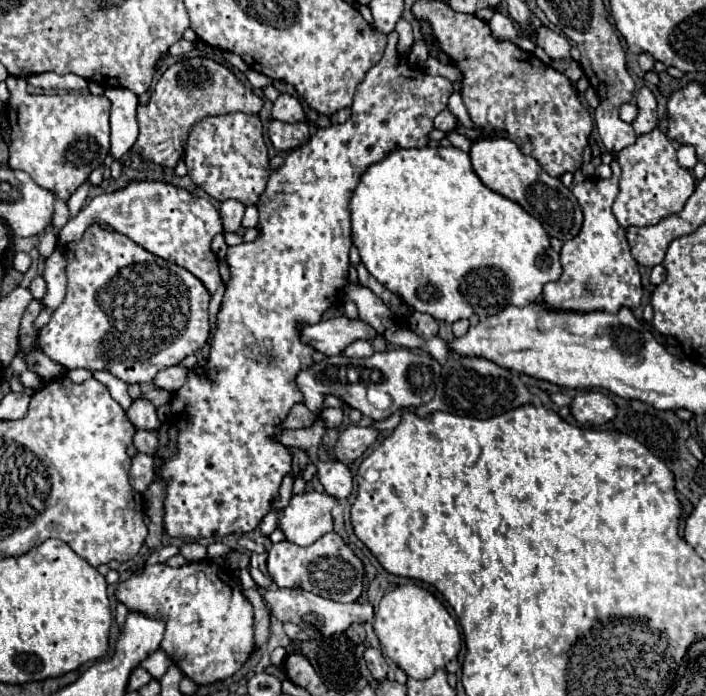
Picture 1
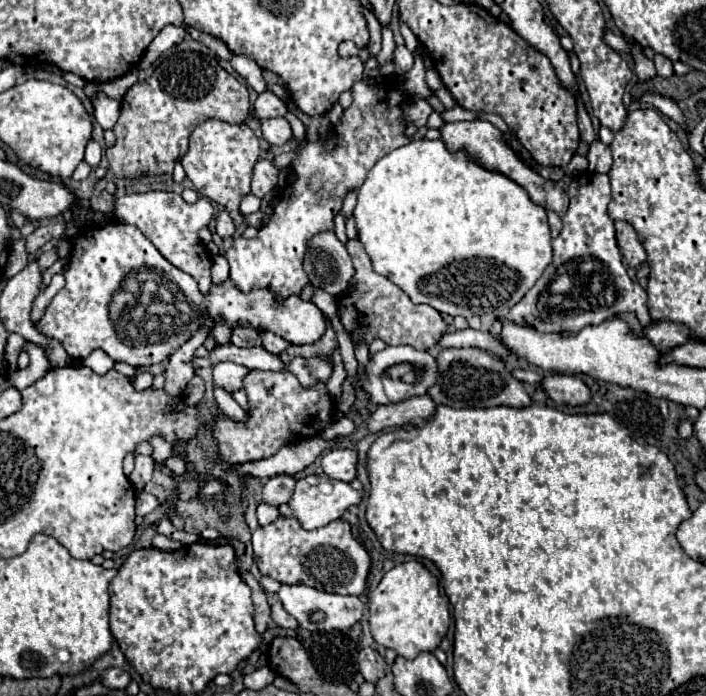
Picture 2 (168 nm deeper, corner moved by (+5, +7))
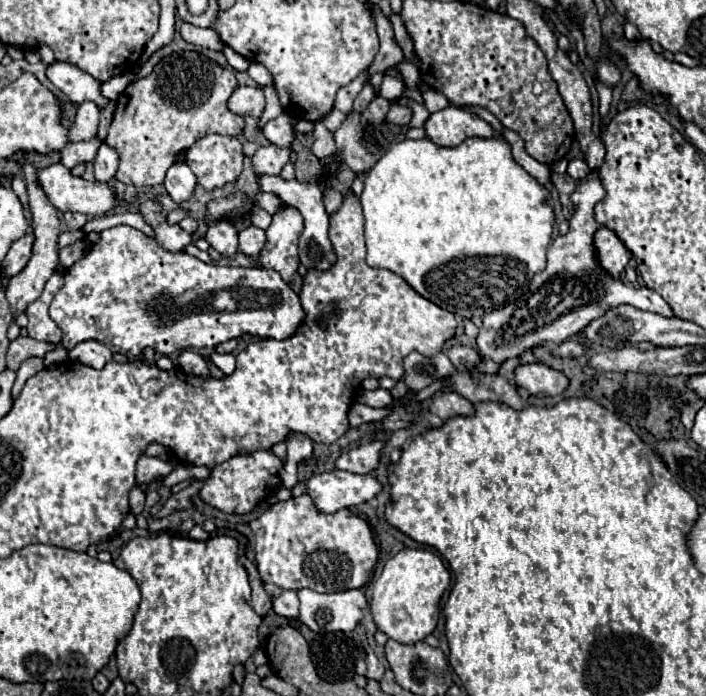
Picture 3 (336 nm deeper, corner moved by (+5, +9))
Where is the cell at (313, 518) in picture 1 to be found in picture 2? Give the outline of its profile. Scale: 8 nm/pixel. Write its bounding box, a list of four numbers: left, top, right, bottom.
[288,476,362,530]

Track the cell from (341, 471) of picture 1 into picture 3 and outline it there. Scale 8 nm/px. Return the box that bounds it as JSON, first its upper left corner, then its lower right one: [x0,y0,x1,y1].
[336,440,386,474]

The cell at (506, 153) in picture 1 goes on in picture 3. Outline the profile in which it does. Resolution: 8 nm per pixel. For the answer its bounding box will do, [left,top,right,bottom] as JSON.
[424,106,494,146]

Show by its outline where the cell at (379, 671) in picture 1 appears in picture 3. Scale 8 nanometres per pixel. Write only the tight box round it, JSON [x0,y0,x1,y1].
[366,654,384,680]

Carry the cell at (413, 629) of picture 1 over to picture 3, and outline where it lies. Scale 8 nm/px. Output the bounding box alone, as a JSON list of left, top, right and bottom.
[370,548,450,644]

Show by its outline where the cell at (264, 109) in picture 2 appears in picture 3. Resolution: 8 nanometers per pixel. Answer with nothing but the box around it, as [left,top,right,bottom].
[228,86,264,118]

